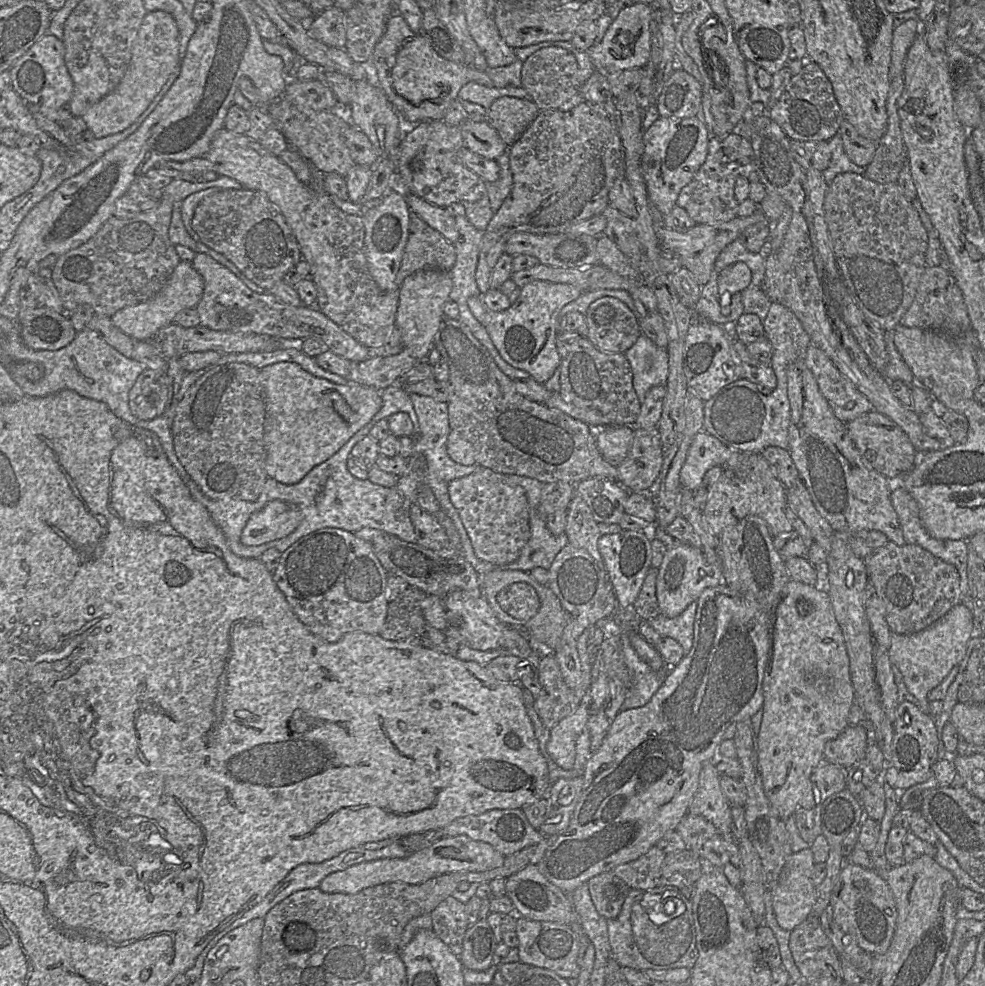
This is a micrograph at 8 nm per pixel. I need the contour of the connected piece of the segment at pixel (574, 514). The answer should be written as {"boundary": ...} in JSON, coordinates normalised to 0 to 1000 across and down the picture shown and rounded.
{"boundary":[[[583,501],[575,516],[574,541],[578,551],[586,556],[594,557],[607,571],[610,577],[614,577],[613,568],[608,560],[607,548],[611,544],[607,529],[594,508]]]}

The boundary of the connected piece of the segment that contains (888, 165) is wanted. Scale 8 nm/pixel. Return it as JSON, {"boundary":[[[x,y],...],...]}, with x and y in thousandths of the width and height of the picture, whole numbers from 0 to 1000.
{"boundary":[[[918,76],[905,80],[901,100],[901,131],[891,143],[887,159],[879,169],[877,176],[878,181],[890,186],[910,186],[913,175],[922,161],[912,114],[912,102],[917,90]]]}

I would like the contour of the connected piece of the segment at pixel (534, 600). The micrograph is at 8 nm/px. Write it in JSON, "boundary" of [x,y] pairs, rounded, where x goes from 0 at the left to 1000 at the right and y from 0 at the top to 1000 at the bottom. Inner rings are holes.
{"boundary":[[[522,591],[506,602],[506,611],[510,618],[527,629],[542,626],[547,617],[547,605],[541,595],[535,591]]]}

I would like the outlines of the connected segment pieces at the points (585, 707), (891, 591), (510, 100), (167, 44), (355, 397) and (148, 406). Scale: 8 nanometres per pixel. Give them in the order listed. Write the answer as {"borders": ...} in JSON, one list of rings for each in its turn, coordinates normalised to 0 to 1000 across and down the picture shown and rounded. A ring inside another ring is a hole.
{"borders":[[[[598,699],[581,725],[571,729],[558,740],[555,762],[561,772],[574,781],[581,780],[585,768],[585,751],[594,740],[599,727]]],[[[902,549],[878,567],[883,591],[895,608],[898,628],[906,642],[928,643],[945,635],[969,615],[976,613],[972,576],[927,552],[912,554]]],[[[511,97],[494,111],[495,124],[515,148],[522,146],[547,115],[545,106],[536,100]]],[[[165,10],[149,12],[134,45],[133,61],[123,82],[83,118],[94,138],[107,139],[134,127],[169,84],[181,64],[181,55],[182,30],[176,16]]],[[[283,367],[267,372],[264,374],[263,385],[267,392],[267,405],[269,409],[268,450],[271,459],[269,477],[272,484],[277,485],[287,491],[299,491],[304,489],[317,475],[335,465],[360,439],[373,431],[388,412],[388,402],[386,396],[356,387],[348,390],[341,389],[331,384],[318,381],[298,367]]],[[[146,375],[131,398],[131,413],[141,426],[163,422],[171,405],[170,375]]]]}

